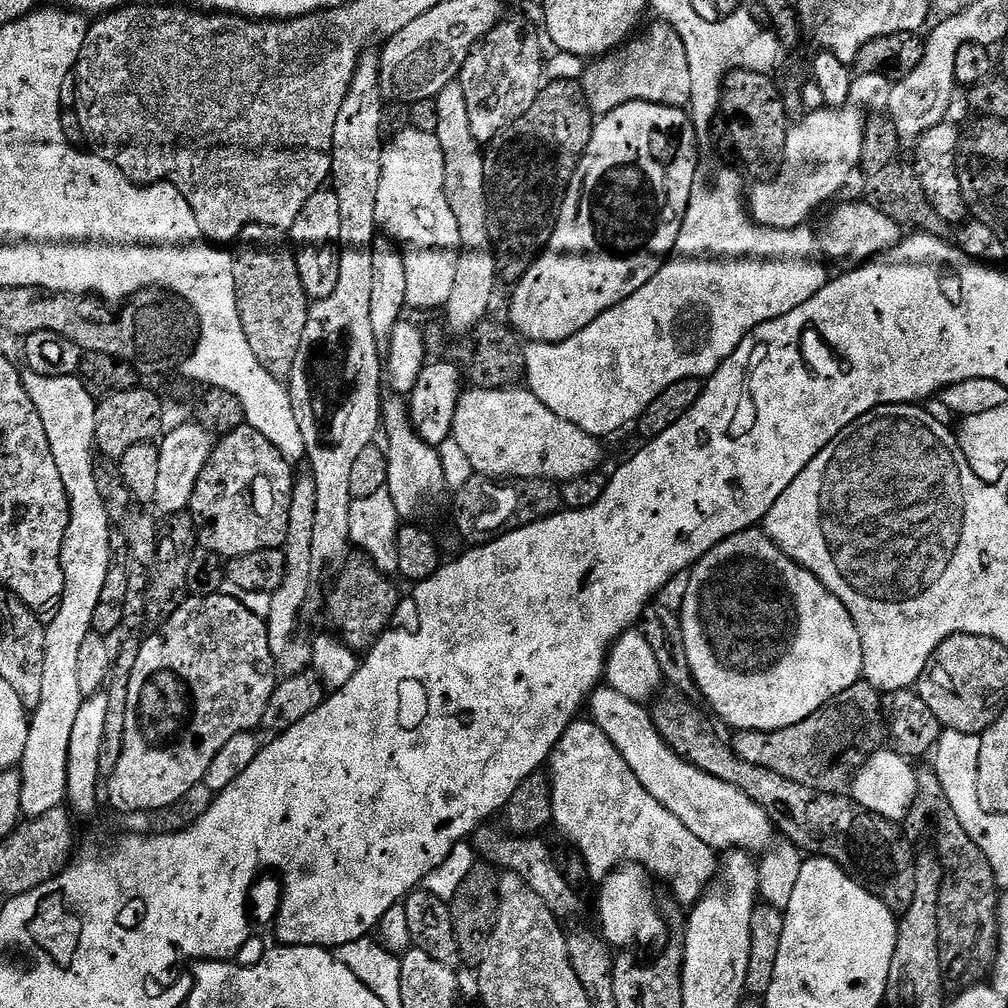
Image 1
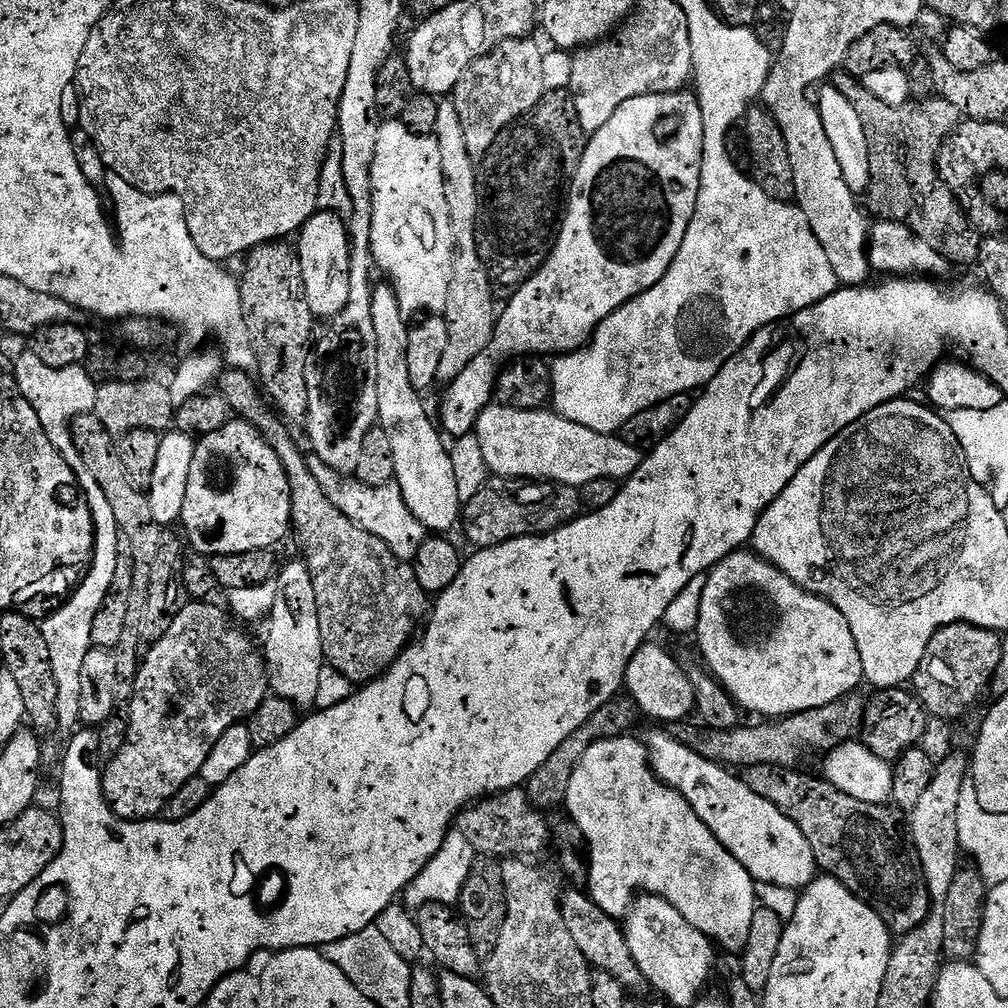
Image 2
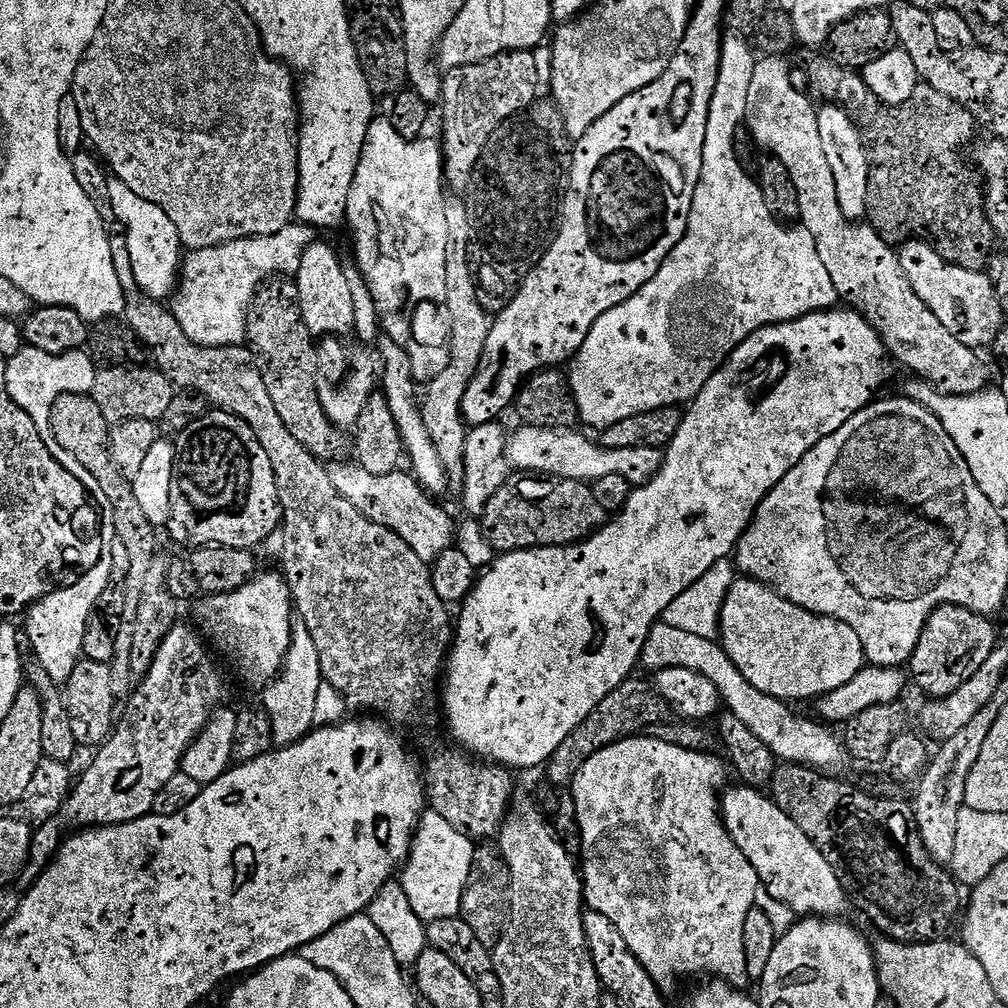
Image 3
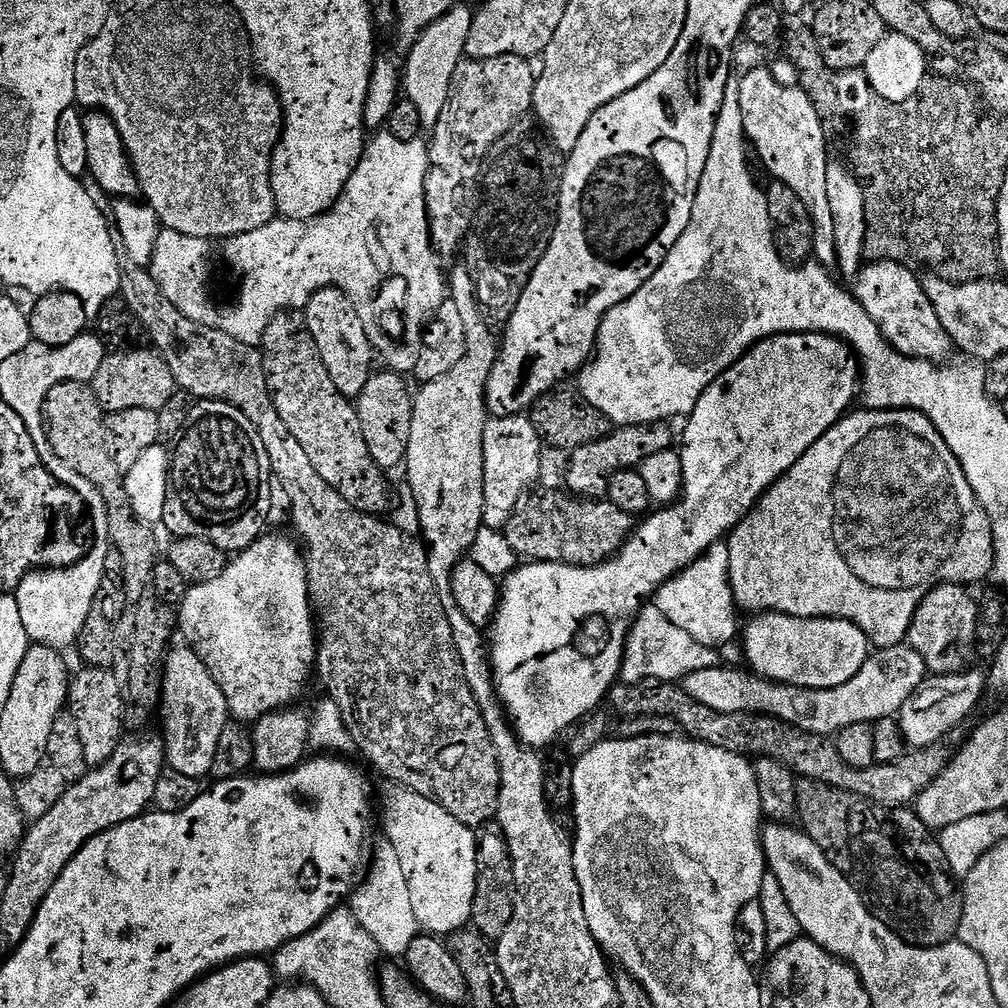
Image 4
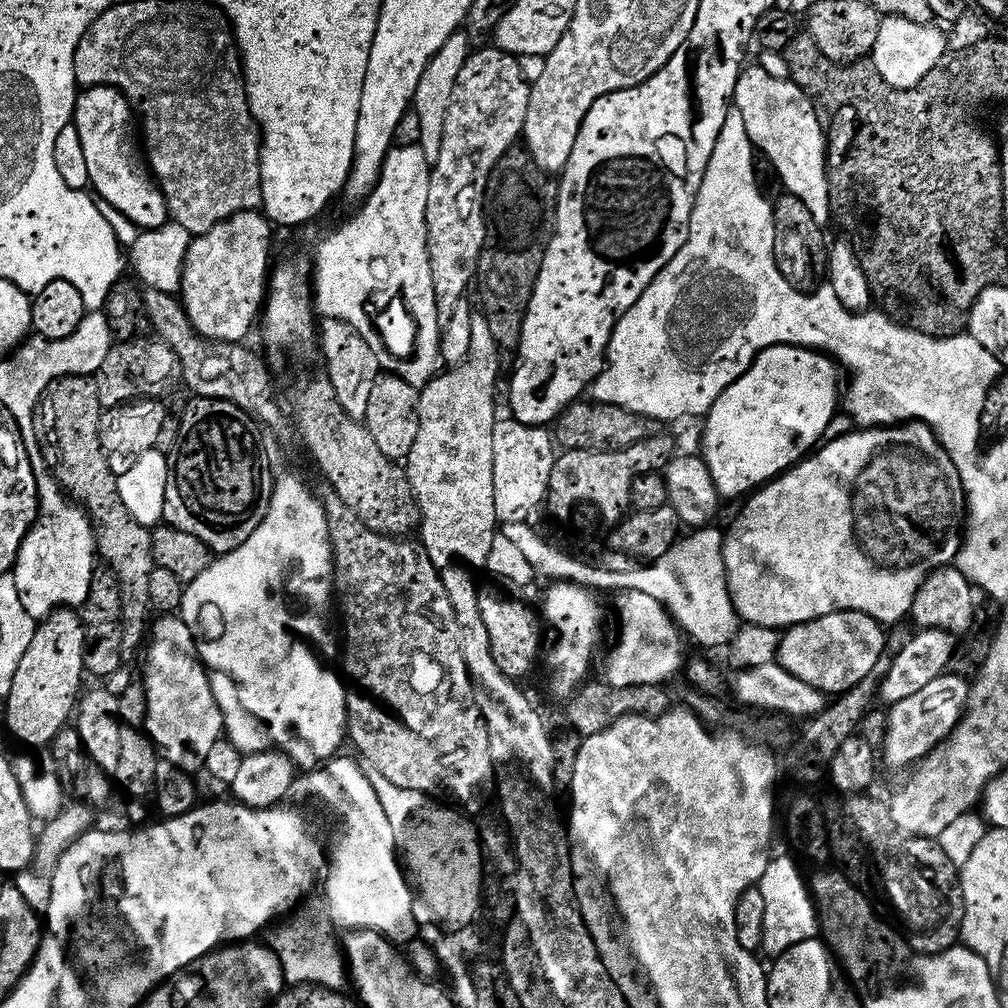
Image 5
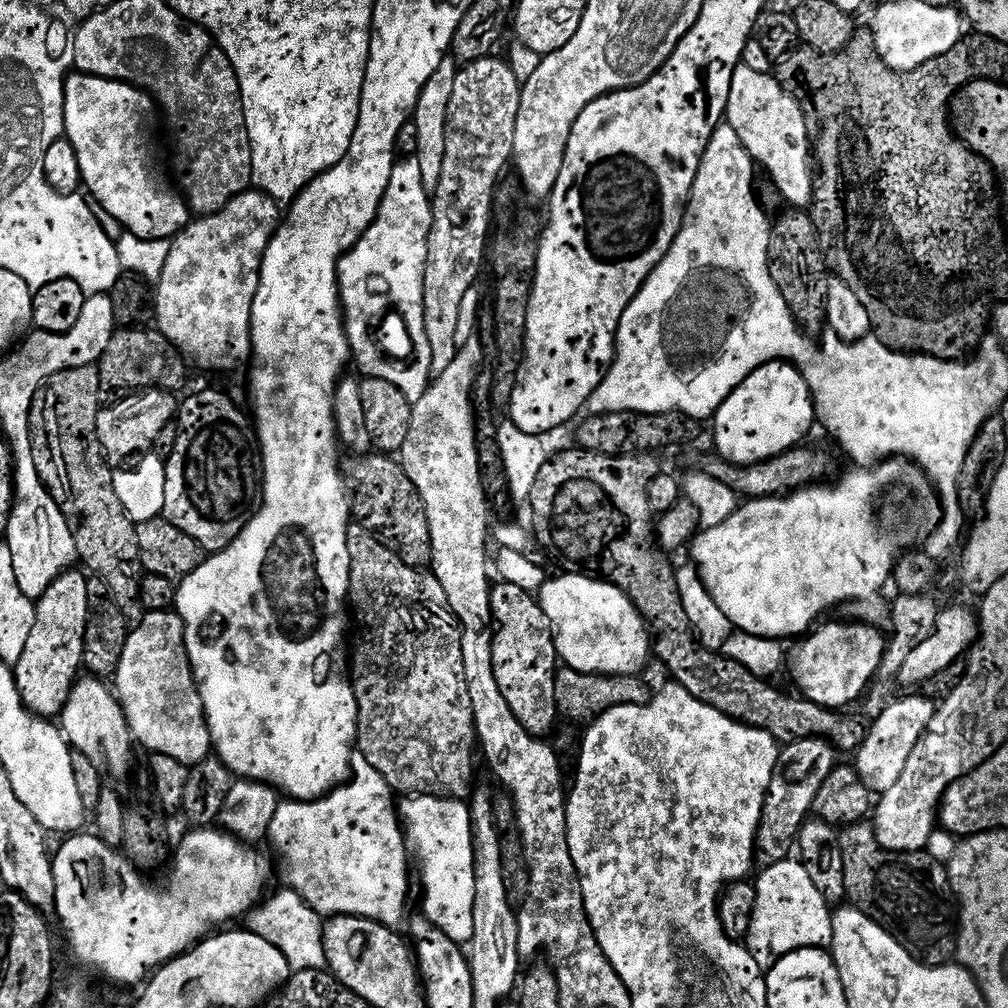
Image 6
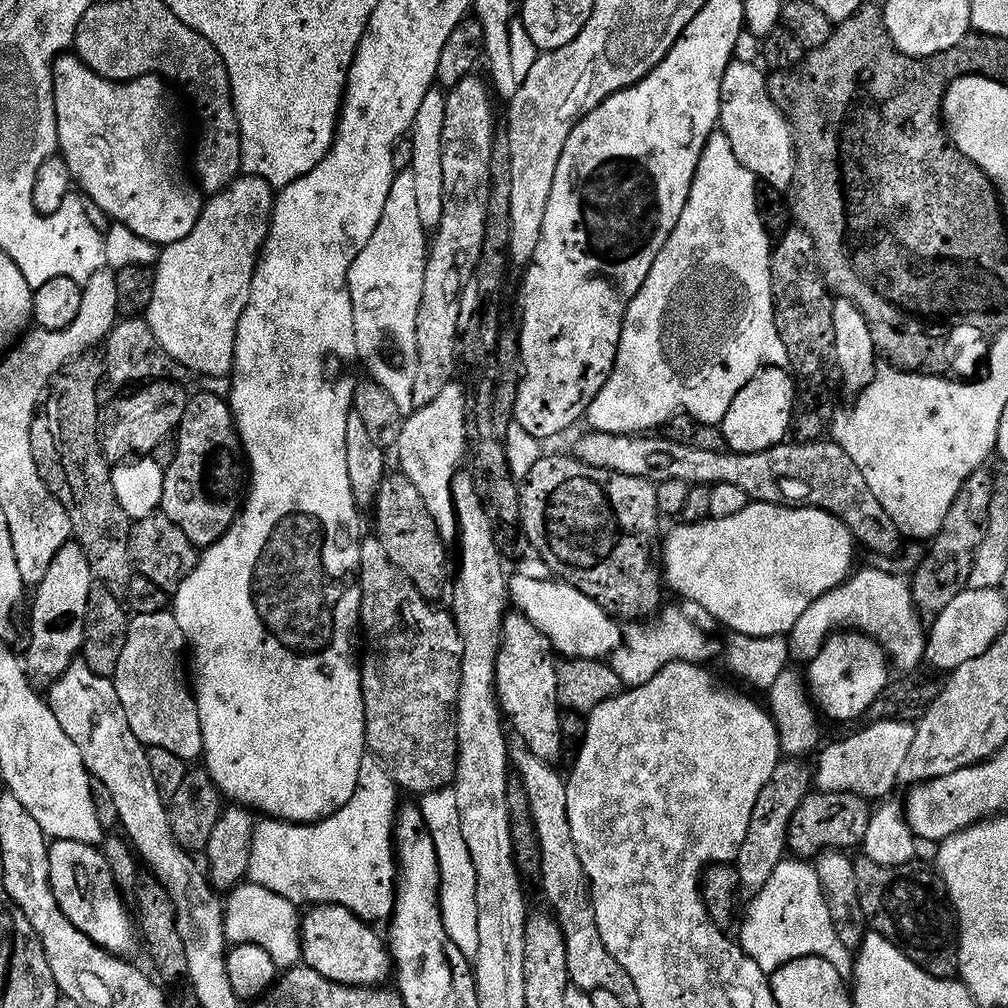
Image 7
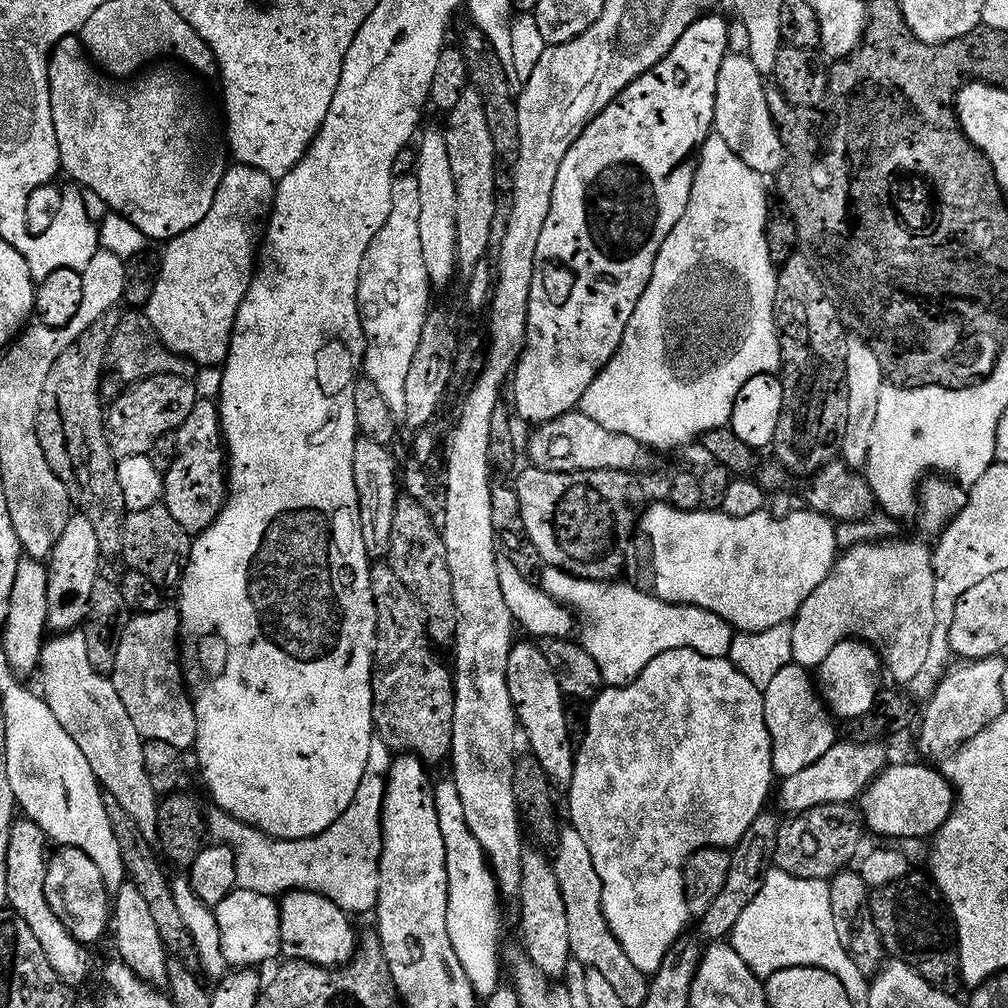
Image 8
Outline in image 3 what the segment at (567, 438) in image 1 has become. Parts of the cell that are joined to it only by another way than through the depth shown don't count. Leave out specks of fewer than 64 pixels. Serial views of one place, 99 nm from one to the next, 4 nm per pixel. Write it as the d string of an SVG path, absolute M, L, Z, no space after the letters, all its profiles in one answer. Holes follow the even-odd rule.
M520 426L516 433L512 432L507 437L508 463L513 469L524 474L561 476L585 482L606 478L606 474L622 474L626 482L634 486L643 486L656 477L664 461L664 452L659 448L617 448L592 440L587 440L580 430Z

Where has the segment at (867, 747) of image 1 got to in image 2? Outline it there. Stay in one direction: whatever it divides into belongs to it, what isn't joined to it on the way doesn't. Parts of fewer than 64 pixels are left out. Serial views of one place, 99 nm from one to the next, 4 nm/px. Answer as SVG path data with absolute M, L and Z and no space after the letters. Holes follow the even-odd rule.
M849 694L814 710L796 712L793 716L776 718L771 722L760 722L757 728L706 728L699 723L677 722L667 725L666 731L682 746L694 750L694 754L732 770L763 764L794 768L801 763L799 760L804 752L827 754L839 744L855 741L864 726L865 703L863 695Z

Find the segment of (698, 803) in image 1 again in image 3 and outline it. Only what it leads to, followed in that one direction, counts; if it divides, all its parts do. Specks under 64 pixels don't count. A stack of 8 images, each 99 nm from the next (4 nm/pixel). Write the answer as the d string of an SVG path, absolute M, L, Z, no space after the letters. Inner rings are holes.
M729 787L723 793L724 824L738 850L750 858L750 866L754 866L761 885L771 896L778 898L778 902L789 904L797 917L843 917L843 912L850 908L850 897L844 891L838 874L834 874L830 862L822 858L818 846L814 846L814 842L802 834L798 822L789 818L788 813L763 791L739 787Z

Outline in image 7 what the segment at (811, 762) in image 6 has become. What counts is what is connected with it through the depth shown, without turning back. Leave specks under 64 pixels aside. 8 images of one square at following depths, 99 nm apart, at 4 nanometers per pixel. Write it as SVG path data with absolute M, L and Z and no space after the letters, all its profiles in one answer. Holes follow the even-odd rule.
M800 758L781 759L770 782L766 782L762 794L758 794L746 842L742 842L740 853L734 861L734 867L740 875L740 890L745 897L757 896L766 886L766 882L774 878L774 870L778 870L780 863L786 859L790 822L802 806L802 802L810 795L810 789L814 784L813 769L809 765L807 768L804 764L807 763Z

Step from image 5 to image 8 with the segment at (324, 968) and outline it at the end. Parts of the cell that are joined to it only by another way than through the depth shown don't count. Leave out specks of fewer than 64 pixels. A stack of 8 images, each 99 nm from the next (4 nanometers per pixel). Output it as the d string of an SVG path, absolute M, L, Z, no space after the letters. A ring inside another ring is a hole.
M237 888L214 911L222 934L222 954L233 969L261 966L281 955L280 905L273 897Z

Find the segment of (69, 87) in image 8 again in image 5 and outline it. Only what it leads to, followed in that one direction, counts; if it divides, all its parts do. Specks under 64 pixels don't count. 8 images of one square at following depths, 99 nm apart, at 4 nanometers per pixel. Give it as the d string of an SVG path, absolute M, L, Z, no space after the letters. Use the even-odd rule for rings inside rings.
M116 88L83 89L76 98L74 125L78 134L81 135L82 150L85 151L86 156L86 169L89 171L89 185L92 188L96 187L95 195L105 205L108 203L114 211L121 212L130 223L137 224L137 229L149 232L169 223L168 203L138 147L138 128L134 123L134 109L127 98Z

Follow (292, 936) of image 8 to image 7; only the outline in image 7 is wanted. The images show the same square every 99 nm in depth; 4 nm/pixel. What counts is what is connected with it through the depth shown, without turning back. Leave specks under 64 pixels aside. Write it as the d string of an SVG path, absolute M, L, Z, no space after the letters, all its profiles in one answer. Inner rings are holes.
M317 904L303 913L300 925L302 960L307 967L339 984L384 986L389 983L384 971L390 968L386 940L365 922L337 904Z

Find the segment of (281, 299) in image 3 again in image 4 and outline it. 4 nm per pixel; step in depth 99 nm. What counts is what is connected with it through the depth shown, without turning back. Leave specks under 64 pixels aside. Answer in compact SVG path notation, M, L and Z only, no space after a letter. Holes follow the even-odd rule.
M292 310L278 313L264 335L262 355L266 386L268 393L272 395L272 404L278 410L278 418L282 418L282 422L286 422L286 430L290 430L294 438L298 438L298 443L302 450L306 450L314 470L330 486L334 486L334 490L338 490L338 494L342 494L342 498L346 498L350 506L367 516L383 517L394 504L394 492L392 496L388 489L388 480L384 477L387 476L385 469L379 468L374 458L370 458L370 446L366 446L366 438L362 438L362 422L356 413L355 403L349 397L343 396L338 386L334 386L334 382L330 382L330 374L318 354L318 346L303 315Z

